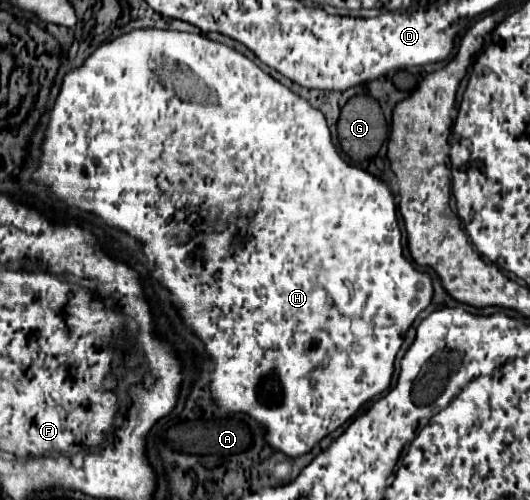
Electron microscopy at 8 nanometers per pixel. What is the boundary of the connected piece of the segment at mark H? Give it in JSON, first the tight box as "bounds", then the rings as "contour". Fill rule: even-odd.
{"bounds":[33,29,433,457],"contour":[[[137,29],[127,35],[121,35],[115,41],[103,43],[85,61],[83,67],[71,71],[63,79],[59,97],[55,101],[55,107],[49,111],[49,117],[51,121],[45,131],[43,159],[41,167],[33,177],[33,183],[49,191],[53,199],[91,211],[99,215],[105,223],[127,231],[133,239],[143,243],[147,255],[158,254],[149,276],[170,291],[173,295],[172,302],[180,316],[209,349],[213,359],[211,397],[219,409],[227,413],[241,411],[251,415],[267,427],[267,441],[273,449],[289,457],[297,457],[310,452],[324,437],[337,427],[341,427],[345,421],[349,421],[369,399],[389,389],[395,355],[403,345],[403,333],[411,327],[415,317],[431,303],[433,285],[431,277],[425,271],[415,269],[413,263],[409,263],[403,257],[401,229],[391,189],[381,179],[373,177],[371,173],[355,165],[351,167],[341,159],[341,155],[337,155],[337,149],[331,143],[329,127],[319,109],[315,109],[308,101],[283,87],[265,71],[261,71],[245,55],[223,43],[215,43],[201,35],[181,31]],[[231,175],[239,179],[241,187],[235,185]],[[263,183],[281,183],[283,189],[269,191],[263,189]],[[229,187],[237,191],[241,189],[239,195],[245,197],[251,191],[251,195],[255,197],[245,203],[231,203]]]}

